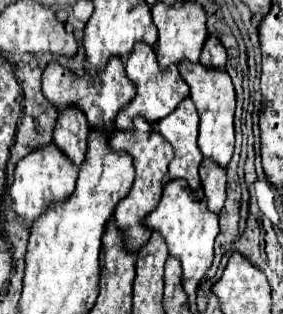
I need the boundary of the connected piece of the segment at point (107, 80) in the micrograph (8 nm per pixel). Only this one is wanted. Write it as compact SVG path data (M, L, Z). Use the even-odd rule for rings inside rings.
M52 60L42 74L42 90L44 90L44 96L58 110L66 106L78 106L86 114L90 126L102 132L112 132L116 114L124 108L124 104L128 104L134 98L134 84L132 80L128 80L124 72L124 60L108 60L108 68L104 68L100 76L76 74L60 66L56 60Z

